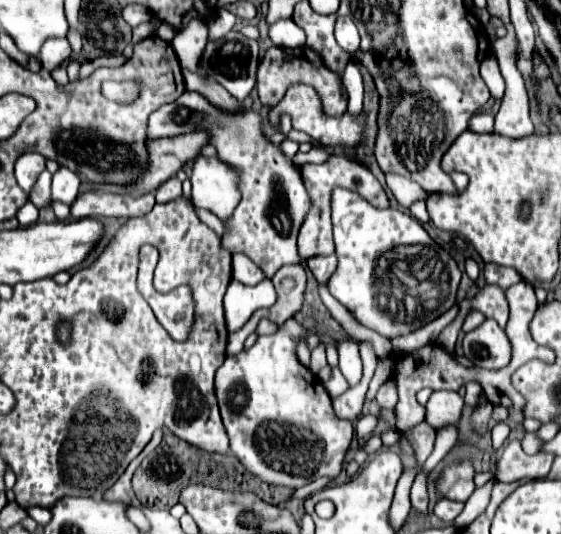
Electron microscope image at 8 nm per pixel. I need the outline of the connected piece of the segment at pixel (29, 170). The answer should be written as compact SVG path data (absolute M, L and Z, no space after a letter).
M28 152L28 154L22 154L16 162L16 182L18 186L30 196L32 188L34 188L34 182L38 180L40 172L46 168L46 160L36 154L36 152Z

